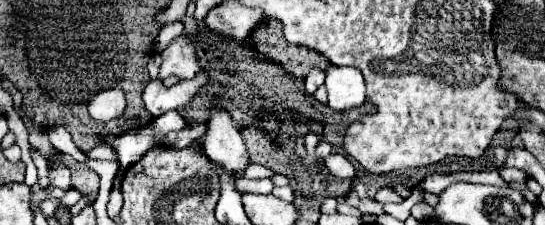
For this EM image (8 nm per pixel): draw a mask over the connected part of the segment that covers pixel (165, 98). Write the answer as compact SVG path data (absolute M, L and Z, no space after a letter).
M200 73L192 81L180 81L172 87L166 87L162 79L150 79L144 89L144 105L158 117L166 111L182 111L190 105L196 93L200 93Z

